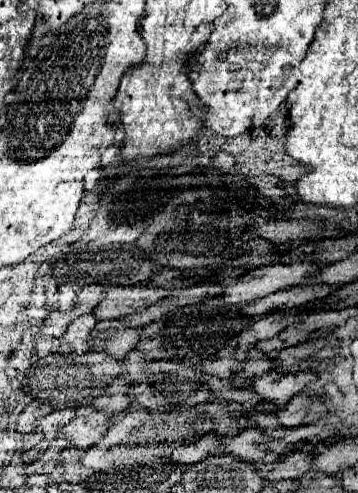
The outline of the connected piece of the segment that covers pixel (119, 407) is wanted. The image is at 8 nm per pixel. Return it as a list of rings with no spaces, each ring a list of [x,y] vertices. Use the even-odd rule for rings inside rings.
[[[117,393],[117,395],[103,395],[103,397],[97,397],[93,401],[93,407],[97,411],[105,411],[105,413],[121,413],[125,411],[127,407],[131,405],[131,397],[129,393]]]

